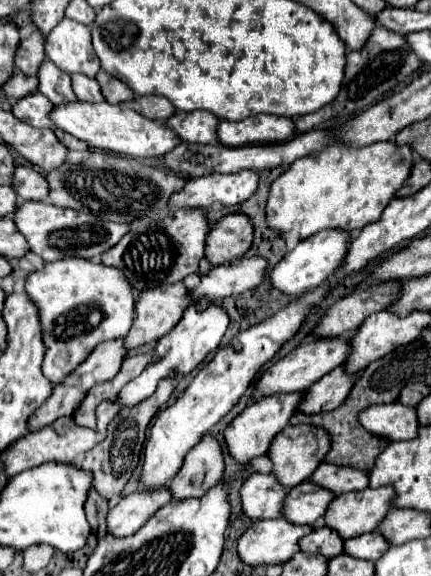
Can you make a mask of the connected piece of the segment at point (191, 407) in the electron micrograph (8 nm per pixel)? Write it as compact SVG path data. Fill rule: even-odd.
M319 289L313 295L307 295L297 303L291 303L289 307L281 309L265 323L259 323L253 329L239 333L227 347L215 353L215 357L197 373L197 377L191 381L191 385L185 389L183 395L157 415L149 433L149 441L145 445L145 465L139 475L143 491L163 489L177 475L185 455L205 437L205 433L209 433L209 429L221 417L229 413L229 409L247 391L249 383L253 381L261 365L267 363L279 351L279 347L297 333L309 307L317 305L325 293L327 289Z

